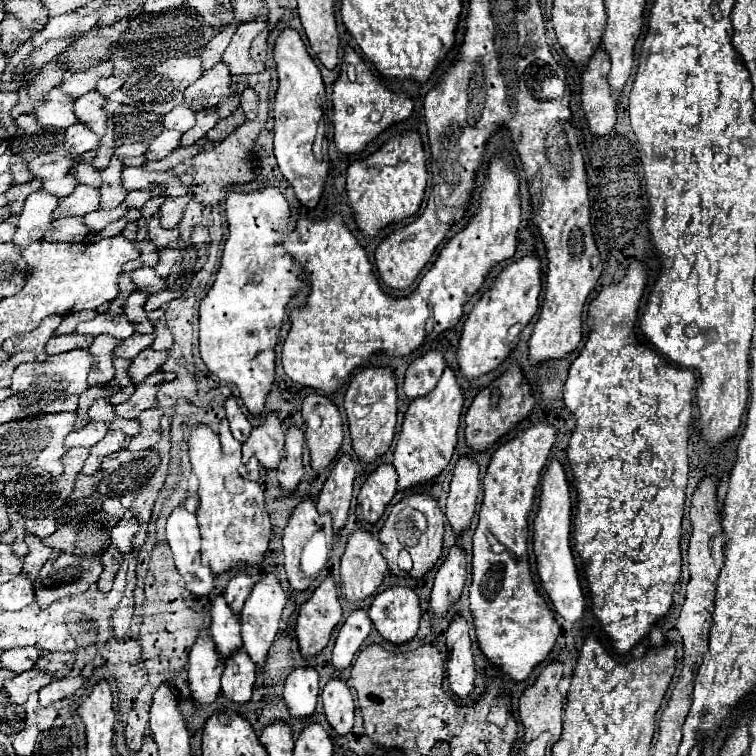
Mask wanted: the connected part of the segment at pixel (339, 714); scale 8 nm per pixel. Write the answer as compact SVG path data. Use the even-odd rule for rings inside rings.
M332 679L322 691L324 715L338 735L348 735L354 725L354 701L344 681Z

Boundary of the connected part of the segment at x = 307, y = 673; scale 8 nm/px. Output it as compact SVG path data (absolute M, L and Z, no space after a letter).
M310 667L294 669L284 685L284 703L294 719L312 717L318 697L318 673Z

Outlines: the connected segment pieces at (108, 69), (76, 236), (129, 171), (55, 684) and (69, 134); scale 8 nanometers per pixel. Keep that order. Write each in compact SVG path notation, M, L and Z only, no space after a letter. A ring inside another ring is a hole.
M106 61L106 63L100 63L88 71L82 71L82 73L70 73L64 83L60 85L60 89L72 97L82 97L84 93L92 91L96 87L96 83L104 77L110 77L114 71L114 65L112 61Z
M69 216L64 219L56 219L52 225L52 231L44 237L46 241L68 241L68 243L80 243L86 239L90 229L84 225L84 217Z
M126 167L124 169L124 187L132 189L154 189L156 185L166 183L174 173L172 171L146 171L144 167Z
M68 675L64 679L52 681L48 687L44 687L44 689L38 691L40 705L50 705L54 701L72 697L82 687L82 683L84 683L84 677L82 675Z
M78 123L66 129L64 133L64 147L72 153L84 153L84 151L92 151L94 147L100 145L100 137L96 133L92 133L86 125Z

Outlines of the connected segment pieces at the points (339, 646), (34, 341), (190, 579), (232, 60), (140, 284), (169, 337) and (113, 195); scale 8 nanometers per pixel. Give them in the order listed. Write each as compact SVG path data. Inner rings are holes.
M354 611L338 631L338 639L332 651L332 667L344 671L354 661L360 645L372 631L372 623L366 611Z
M52 315L48 319L44 319L44 323L40 323L40 327L36 331L30 333L22 333L16 335L12 339L8 339L2 349L8 353L18 353L18 351L32 351L36 353L36 361L46 361L48 353L46 353L46 343L50 337L54 337L58 325L62 323L62 315Z
M176 507L172 511L172 515L168 517L168 523L166 523L166 539L168 539L168 545L172 549L172 555L174 555L174 563L184 579L184 585L186 589L194 595L194 597L208 597L214 589L214 577L210 575L208 567L204 567L200 563L200 533L198 533L198 523L196 523L196 515L194 513L188 513L182 507Z
M250 21L250 23L242 23L236 31L236 35L232 37L226 53L224 53L224 63L230 65L232 75L250 75L250 73L262 73L266 69L264 63L254 61L250 57L250 45L256 39L256 35L266 29L268 23L266 21Z
M150 267L136 269L134 275L132 275L132 279L134 279L134 283L136 283L136 289L148 291L148 293L156 293L156 291L160 291L162 287L168 287L166 279L162 279L160 275L156 275L156 271L150 269Z
M150 313L150 319L152 319L152 323L154 323L154 327L156 327L156 339L154 339L154 343L152 343L152 347L156 347L156 349L170 349L172 347L172 343L174 343L174 335L170 333L170 329L168 329L168 325L166 325L166 319L164 317L156 317L156 315L152 315Z
M112 157L110 165L102 169L102 179L104 179L100 187L102 209L118 207L126 199L128 191L122 187L122 169L124 169L124 161L120 157Z

